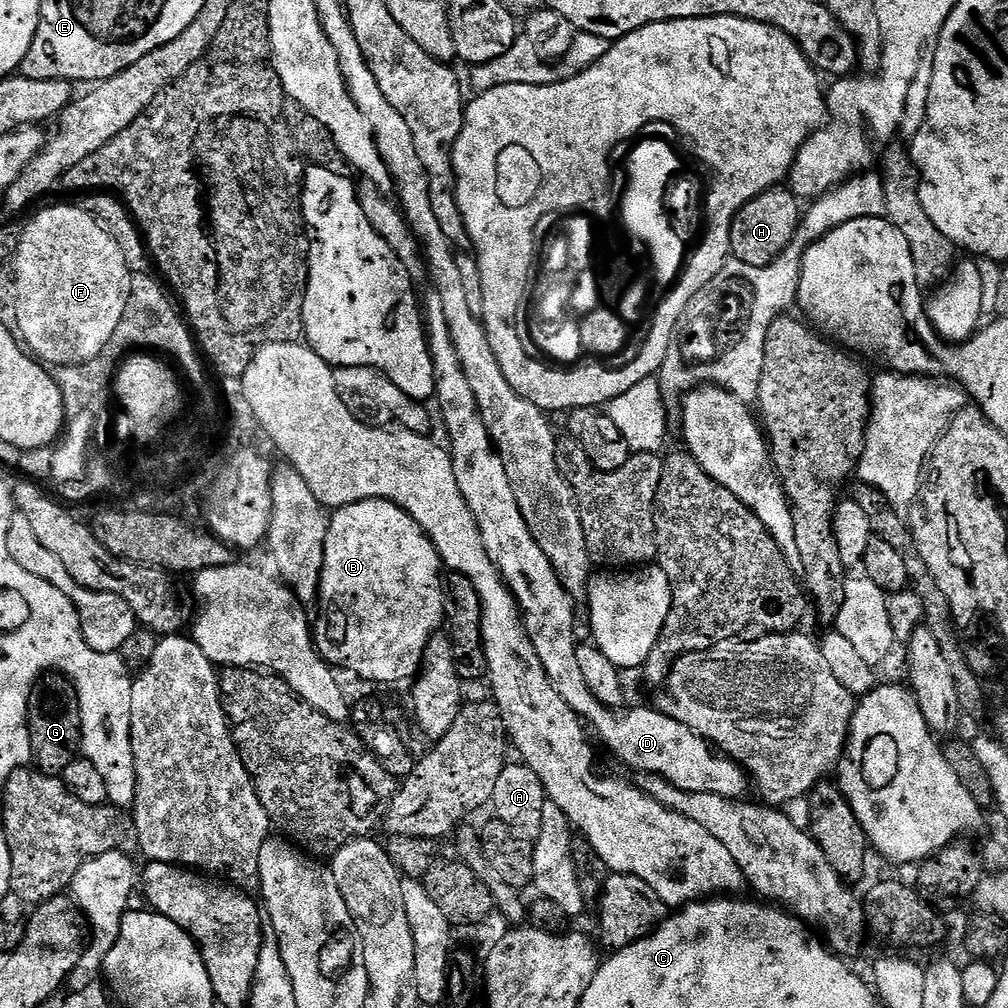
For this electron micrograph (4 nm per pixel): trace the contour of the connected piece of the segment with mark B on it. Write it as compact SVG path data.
M363 500L331 513L318 593L320 613L316 624L314 620L314 643L333 669L345 668L376 684L411 681L420 669L430 638L437 635L436 627L445 623L445 595L438 550L406 510L389 500Z

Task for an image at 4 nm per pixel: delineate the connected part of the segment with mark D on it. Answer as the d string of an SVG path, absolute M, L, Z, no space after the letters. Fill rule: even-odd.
M438 307L431 308L426 312L426 335L436 379L434 400L440 403L440 416L448 431L447 443L450 445L454 478L480 532L482 546L490 562L516 600L524 623L524 633L538 654L538 662L542 664L546 678L550 678L562 702L574 710L574 714L591 729L594 736L596 731L595 739L600 739L636 774L661 776L666 782L678 786L678 790L694 794L716 794L727 800L744 800L750 789L748 773L739 764L717 752L708 741L694 734L694 730L665 716L655 707L616 711L607 708L598 702L598 698L594 698L594 694L590 694L590 686L586 686L582 670L578 670L573 597L560 584L546 554L538 550L538 542L534 542L522 518L522 510L518 510L518 502L514 498L510 478L506 478L500 453L486 430L486 422L482 422L478 402L474 402L474 390L470 390L470 381L466 379L466 374L462 374L462 362L458 362L458 350L454 350L446 319Z

